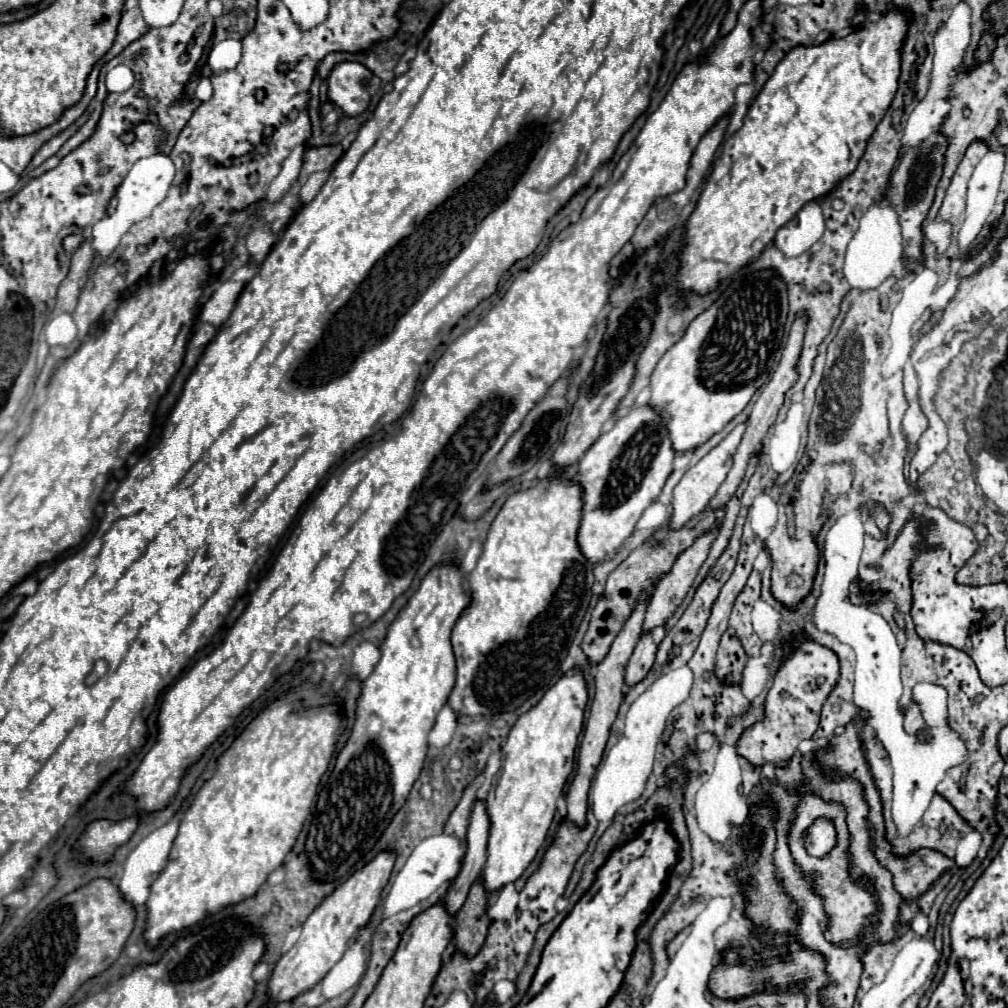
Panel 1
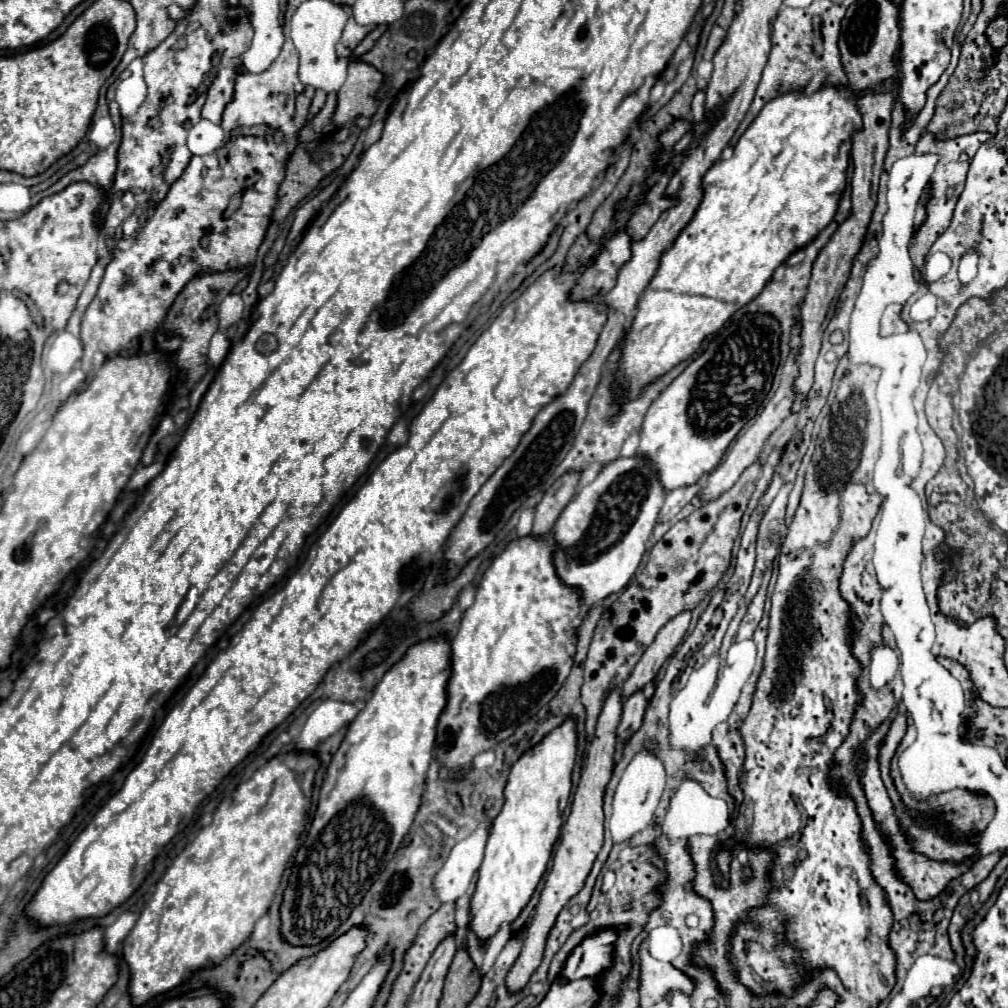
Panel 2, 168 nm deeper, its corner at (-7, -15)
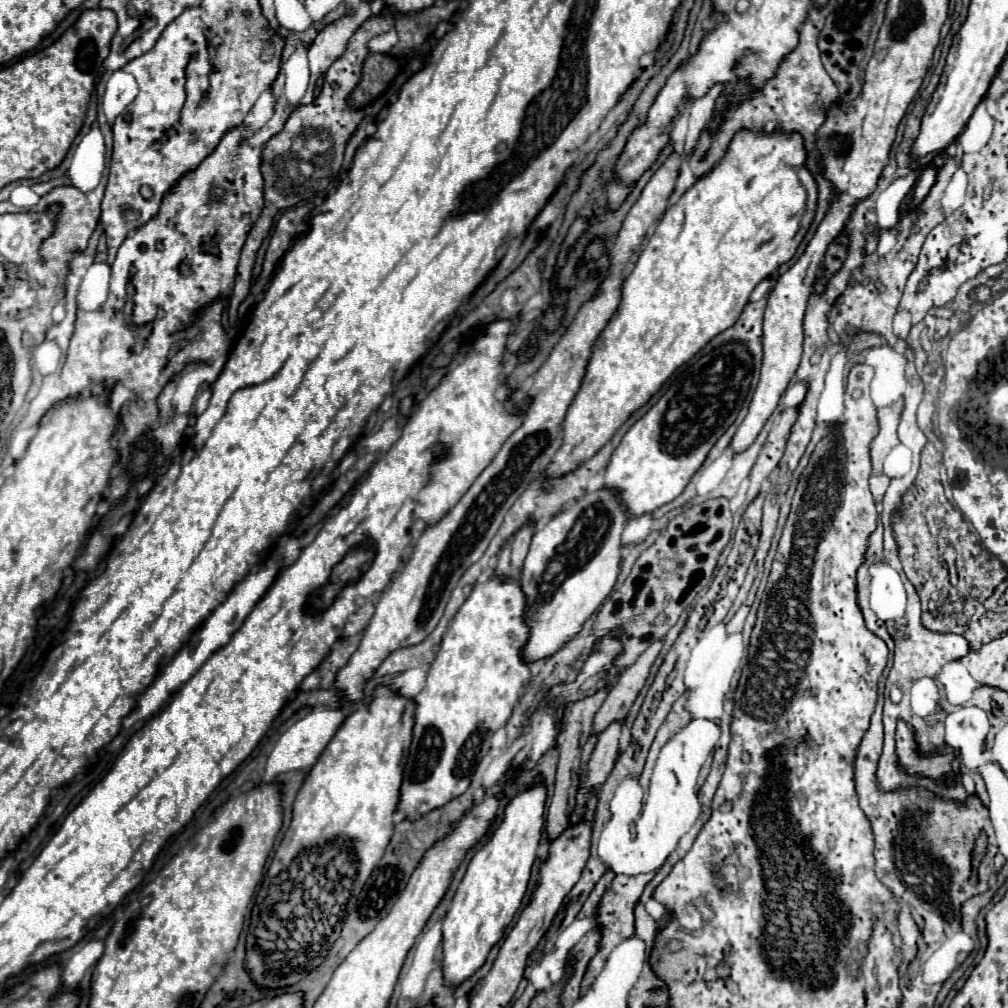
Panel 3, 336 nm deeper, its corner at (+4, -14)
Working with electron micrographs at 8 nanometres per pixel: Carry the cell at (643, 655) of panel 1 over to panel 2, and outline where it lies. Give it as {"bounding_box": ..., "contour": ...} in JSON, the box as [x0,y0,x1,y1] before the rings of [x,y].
{"bounding_box":[618,690,648,742],"contour":[[[636,690],[632,696],[626,698],[622,722],[620,722],[620,726],[618,726],[618,738],[620,738],[622,742],[626,742],[628,736],[640,728],[646,706],[648,706],[648,698],[644,696],[644,690]]]}

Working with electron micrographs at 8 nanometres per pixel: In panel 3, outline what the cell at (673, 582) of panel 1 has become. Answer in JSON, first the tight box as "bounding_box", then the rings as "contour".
{"bounding_box":[593,641,661,735],"contour":[[[655,641],[647,651],[643,651],[639,655],[639,659],[627,667],[619,681],[613,685],[613,689],[607,693],[607,699],[603,701],[601,709],[595,715],[595,723],[593,723],[593,735],[599,735],[601,731],[605,731],[611,723],[615,721],[623,721],[635,701],[635,697],[639,695],[639,691],[643,689],[649,669],[653,665],[653,661],[657,659],[661,651],[661,641]]]}

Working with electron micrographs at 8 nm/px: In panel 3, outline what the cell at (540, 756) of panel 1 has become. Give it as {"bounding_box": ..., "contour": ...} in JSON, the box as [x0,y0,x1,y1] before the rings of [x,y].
{"bounding_box":[441,779,545,987],"contour":[[[535,779],[533,787],[529,791],[523,791],[509,801],[509,805],[505,807],[505,813],[503,813],[503,821],[493,831],[489,841],[473,855],[473,859],[465,871],[465,877],[451,901],[451,909],[447,911],[447,917],[443,921],[443,965],[441,967],[443,967],[445,985],[457,987],[465,979],[469,979],[485,963],[491,947],[505,935],[505,929],[513,921],[513,917],[523,901],[523,895],[527,891],[531,867],[537,857],[537,847],[541,841],[543,823],[545,823],[543,809],[545,809],[545,785],[541,783],[541,779]]]}

